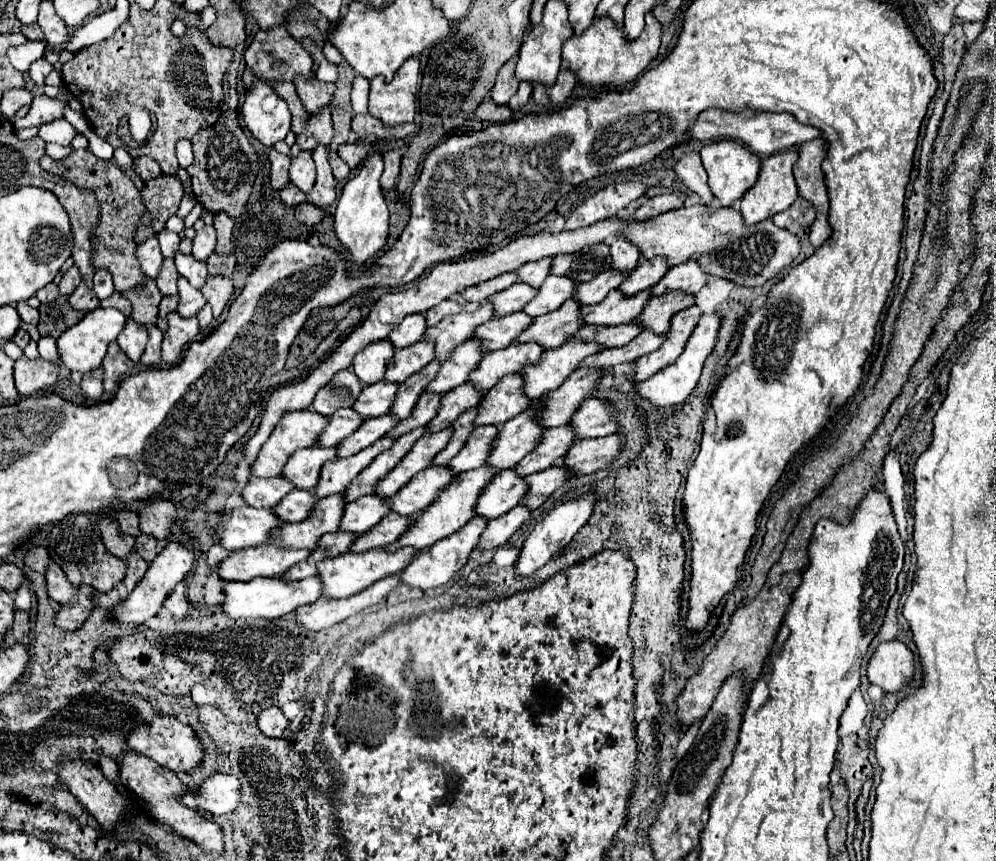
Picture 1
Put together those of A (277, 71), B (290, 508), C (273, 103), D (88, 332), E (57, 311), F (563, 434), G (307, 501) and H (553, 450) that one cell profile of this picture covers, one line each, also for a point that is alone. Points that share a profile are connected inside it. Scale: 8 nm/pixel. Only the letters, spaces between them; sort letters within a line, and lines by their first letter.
A
B G
C
D
E
F H

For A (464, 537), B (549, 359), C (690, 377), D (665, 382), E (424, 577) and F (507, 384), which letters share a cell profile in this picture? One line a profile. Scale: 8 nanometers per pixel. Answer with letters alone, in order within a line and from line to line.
A E
B
C D
F

